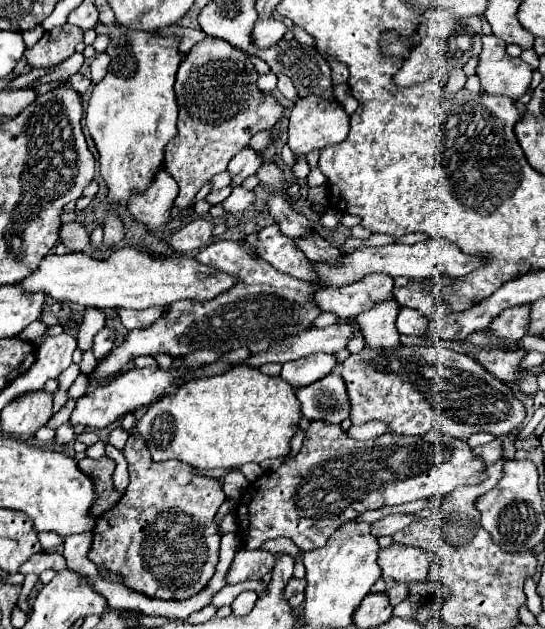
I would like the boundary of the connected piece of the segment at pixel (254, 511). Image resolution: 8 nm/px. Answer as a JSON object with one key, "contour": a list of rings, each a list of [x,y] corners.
{"contour":[[[313,421],[305,433],[299,455],[283,463],[277,471],[259,477],[243,491],[237,507],[239,519],[245,523],[241,545],[243,549],[261,549],[261,545],[269,539],[289,537],[301,551],[311,551],[323,547],[333,531],[339,529],[345,521],[351,521],[369,509],[401,505],[431,495],[449,495],[455,487],[479,485],[483,479],[487,479],[485,463],[473,455],[471,447],[463,439],[441,433],[427,433],[423,437],[387,433],[375,441],[357,441],[351,439],[341,427]]]}

